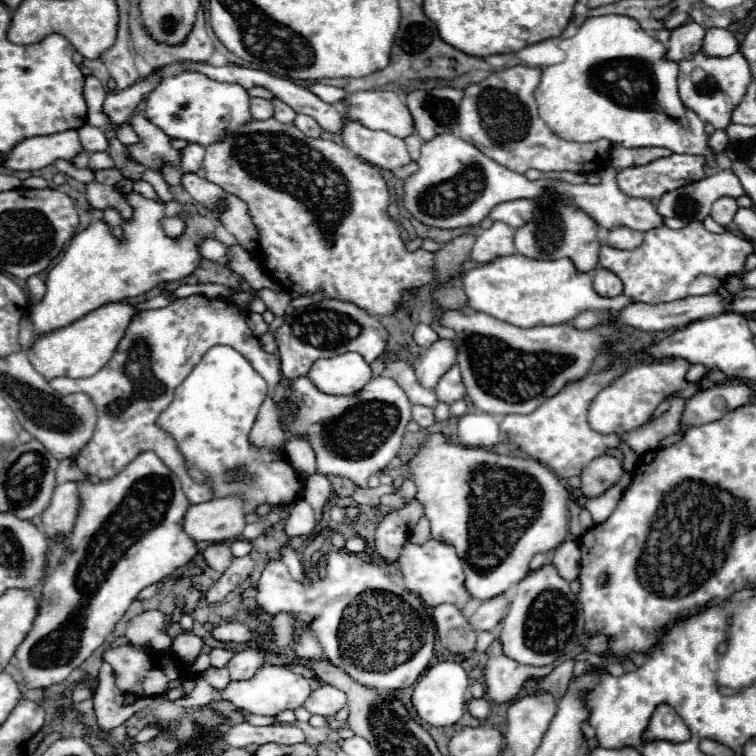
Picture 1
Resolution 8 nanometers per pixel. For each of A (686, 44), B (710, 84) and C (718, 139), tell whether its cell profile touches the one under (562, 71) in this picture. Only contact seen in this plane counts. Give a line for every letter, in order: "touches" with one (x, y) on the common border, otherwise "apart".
A: touches (667, 57)
B: touches (682, 100)
C: touches (710, 147)

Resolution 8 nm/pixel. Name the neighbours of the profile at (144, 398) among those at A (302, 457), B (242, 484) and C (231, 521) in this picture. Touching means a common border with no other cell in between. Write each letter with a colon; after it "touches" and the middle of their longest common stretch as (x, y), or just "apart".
A: touches (285, 444)
B: touches (248, 432)
C: touches (203, 501)

